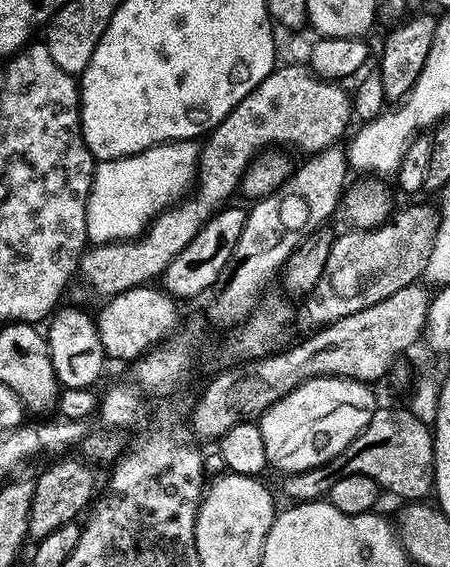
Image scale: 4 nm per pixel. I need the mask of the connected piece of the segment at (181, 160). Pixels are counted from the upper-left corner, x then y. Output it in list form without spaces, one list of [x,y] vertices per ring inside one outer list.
[[[194,140],[164,142],[127,158],[99,161],[86,201],[87,239],[101,244],[138,237],[157,215],[177,203],[191,189],[199,170],[200,146]]]

